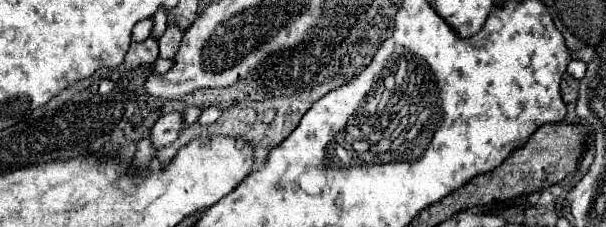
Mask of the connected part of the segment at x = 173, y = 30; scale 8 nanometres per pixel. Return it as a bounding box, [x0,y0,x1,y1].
[159,27,183,61]

